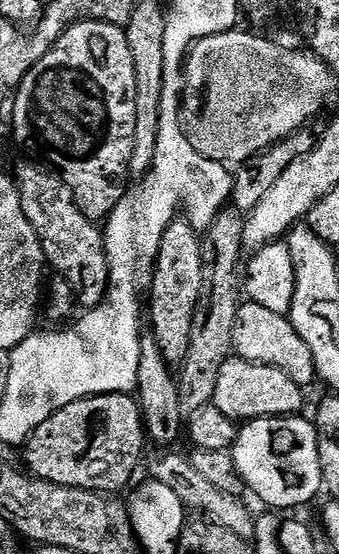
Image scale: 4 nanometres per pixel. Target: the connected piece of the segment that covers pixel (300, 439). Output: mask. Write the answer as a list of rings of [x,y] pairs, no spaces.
[[[301,415],[265,417],[263,420],[242,424],[231,446],[231,454],[233,453],[231,464],[236,476],[270,510],[297,509],[300,505],[315,500],[317,492],[322,492],[323,482],[319,451],[317,450],[317,430],[312,420],[304,421],[303,418],[304,416]]]

